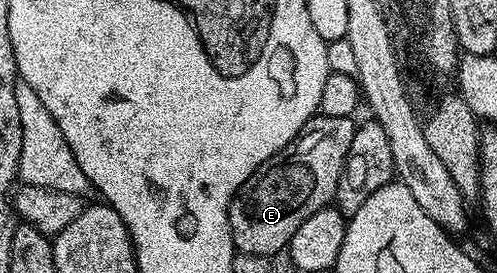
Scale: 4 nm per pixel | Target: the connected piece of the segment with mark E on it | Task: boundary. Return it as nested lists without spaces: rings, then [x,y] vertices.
[[[353,116],[311,117],[288,147],[265,161],[238,189],[230,204],[230,230],[239,253],[273,257],[289,246],[300,223],[335,200],[341,169],[356,128]]]

